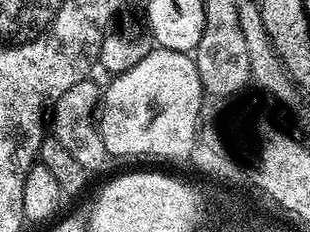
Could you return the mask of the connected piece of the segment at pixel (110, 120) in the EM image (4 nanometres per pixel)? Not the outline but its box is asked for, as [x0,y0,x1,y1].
[100,47,204,162]

